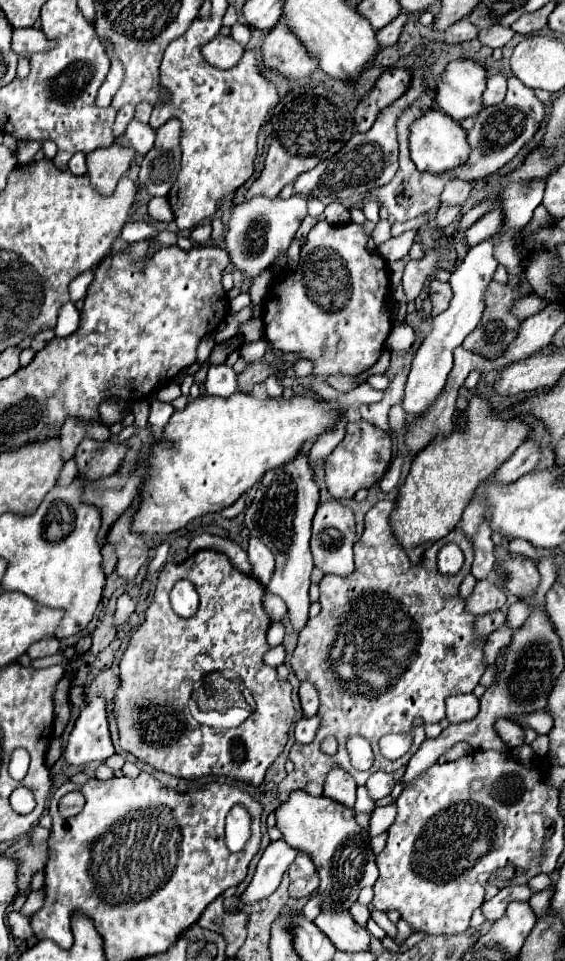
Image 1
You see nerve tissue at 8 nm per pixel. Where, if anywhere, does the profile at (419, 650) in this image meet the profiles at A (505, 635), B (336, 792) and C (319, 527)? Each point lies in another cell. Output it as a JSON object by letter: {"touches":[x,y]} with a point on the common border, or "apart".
{"A":{"touches":[484,653]},"B":{"touches":[343,770]},"C":{"touches":[353,562]}}

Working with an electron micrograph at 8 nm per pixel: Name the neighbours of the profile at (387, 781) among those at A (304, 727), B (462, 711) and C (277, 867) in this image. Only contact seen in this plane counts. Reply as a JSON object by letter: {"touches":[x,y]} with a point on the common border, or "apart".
{"A":"apart","B":"apart","C":"apart"}

